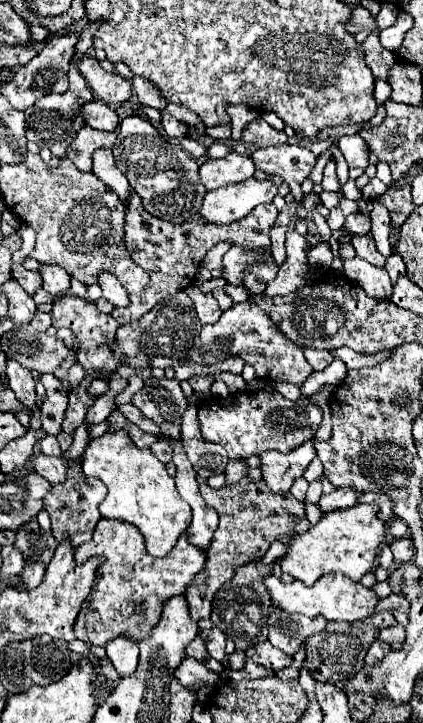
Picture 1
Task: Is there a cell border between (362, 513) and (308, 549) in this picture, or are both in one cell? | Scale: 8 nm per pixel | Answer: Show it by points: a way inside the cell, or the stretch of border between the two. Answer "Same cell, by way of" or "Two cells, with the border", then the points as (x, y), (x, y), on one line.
Same cell, by way of (335, 523)

